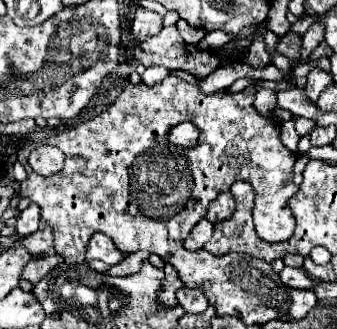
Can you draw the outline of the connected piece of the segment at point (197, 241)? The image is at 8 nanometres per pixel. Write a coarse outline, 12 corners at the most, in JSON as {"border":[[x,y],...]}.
{"border":[[206,217],[194,225],[184,247],[198,251],[210,241],[214,225]]}

